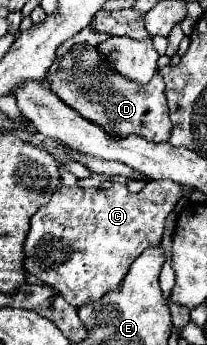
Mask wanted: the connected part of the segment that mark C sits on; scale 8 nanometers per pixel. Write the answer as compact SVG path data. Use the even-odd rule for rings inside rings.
M170 179L148 181L140 193L130 193L122 183L114 183L110 189L60 185L50 203L30 219L24 265L28 273L58 289L74 307L98 301L104 293L120 289L140 251L160 245L162 221L180 197L180 185Z

